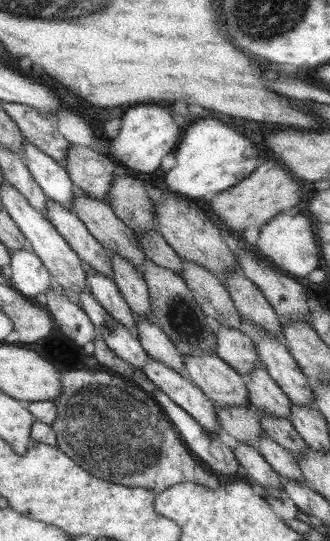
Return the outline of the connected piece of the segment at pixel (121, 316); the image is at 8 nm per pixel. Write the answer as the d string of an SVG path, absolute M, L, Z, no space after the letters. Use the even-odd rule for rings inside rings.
M88 264L83 265L83 270L86 272L90 293L98 301L98 305L105 308L114 320L124 325L132 333L132 337L138 339L136 315L128 307L113 280L106 279L104 274L96 273Z

